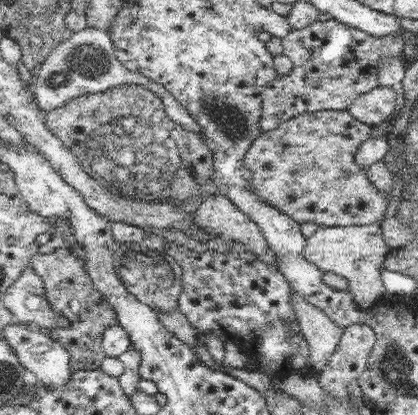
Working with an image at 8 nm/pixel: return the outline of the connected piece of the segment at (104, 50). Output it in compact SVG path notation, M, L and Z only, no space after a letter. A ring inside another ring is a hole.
M95 26L74 33L71 38L63 41L58 48L55 48L54 52L51 52L51 55L47 56L47 59L39 67L34 97L40 109L49 113L63 107L72 99L79 99L84 95L94 94L95 92L105 92L113 86L121 85L139 85L152 90L157 97L163 99L165 113L169 119L173 119L187 130L203 136L201 125L187 109L179 104L179 101L175 100L165 90L163 85L151 83L147 77L123 67L123 63L115 56L115 47L113 47L113 41L111 41L109 33Z

